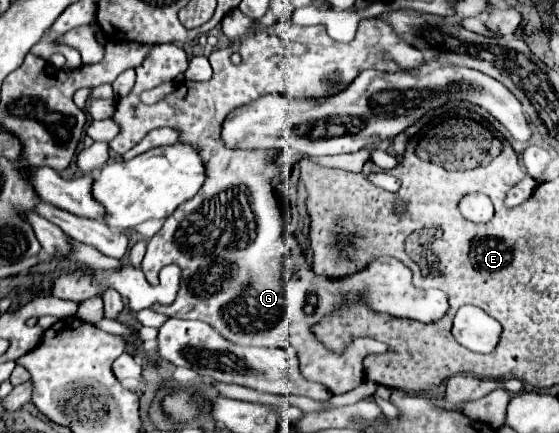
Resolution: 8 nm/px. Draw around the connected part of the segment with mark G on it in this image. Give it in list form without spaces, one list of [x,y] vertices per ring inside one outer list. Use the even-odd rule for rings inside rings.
[[[382,19],[360,21],[356,37],[350,43],[338,43],[338,41],[330,39],[324,25],[312,25],[312,27],[290,25],[290,29],[284,31],[284,35],[288,35],[284,39],[302,43],[306,47],[304,55],[292,55],[284,49],[278,27],[280,25],[272,25],[268,29],[258,31],[254,37],[244,39],[238,47],[238,53],[242,55],[240,65],[234,65],[230,61],[232,49],[214,51],[210,55],[210,65],[214,69],[214,75],[210,81],[204,81],[204,83],[182,81],[174,89],[174,93],[170,93],[158,105],[144,105],[144,103],[140,103],[140,91],[152,89],[166,81],[176,81],[176,77],[180,73],[184,73],[188,67],[188,57],[182,47],[172,45],[172,43],[154,45],[152,53],[146,57],[146,61],[140,67],[136,67],[134,89],[130,91],[130,95],[122,97],[116,105],[114,121],[120,125],[122,131],[116,139],[110,141],[110,149],[114,153],[122,155],[128,149],[132,149],[142,137],[145,137],[150,129],[174,127],[174,129],[184,131],[180,137],[180,143],[188,141],[188,143],[198,145],[200,153],[204,157],[204,163],[208,165],[208,181],[204,183],[200,193],[196,193],[196,197],[192,197],[190,201],[182,203],[172,213],[172,217],[168,217],[164,221],[164,227],[160,229],[160,233],[154,235],[148,243],[148,251],[142,261],[142,271],[150,285],[158,283],[158,271],[164,265],[176,263],[182,269],[182,285],[180,285],[180,293],[178,293],[176,301],[172,305],[154,305],[152,309],[166,317],[200,319],[200,321],[212,325],[224,339],[230,339],[238,345],[256,345],[256,347],[292,345],[298,353],[300,371],[304,373],[304,377],[308,377],[308,381],[322,383],[333,394],[340,395],[345,391],[353,390],[354,386],[359,386],[363,382],[362,362],[368,354],[380,354],[388,350],[385,343],[368,337],[355,339],[348,345],[346,353],[340,353],[340,355],[328,351],[322,343],[318,343],[318,339],[310,333],[310,327],[316,321],[320,321],[320,317],[328,315],[336,307],[342,293],[346,293],[350,289],[364,291],[368,305],[376,307],[376,311],[384,311],[395,317],[408,318],[422,323],[434,323],[440,317],[444,317],[444,313],[448,311],[448,297],[446,297],[446,293],[442,293],[438,289],[428,289],[428,291],[416,289],[412,285],[410,269],[394,257],[378,257],[372,263],[368,263],[368,267],[364,267],[362,271],[358,271],[354,275],[338,277],[338,279],[330,279],[326,275],[316,275],[308,265],[294,265],[288,271],[286,269],[288,253],[284,247],[284,235],[286,235],[290,219],[288,219],[288,209],[282,205],[282,201],[276,193],[276,185],[274,185],[274,179],[282,173],[282,169],[278,167],[278,161],[276,161],[278,151],[276,149],[228,149],[220,139],[220,131],[222,131],[224,117],[232,109],[246,105],[250,101],[256,101],[262,95],[280,93],[280,95],[288,95],[290,99],[322,99],[322,97],[342,93],[364,69],[376,69],[376,71],[384,71],[384,73],[394,73],[400,69],[414,69],[424,63],[424,55],[418,49],[414,49],[412,45],[408,45],[406,41],[400,41],[400,37],[396,37],[388,29],[388,25],[384,25]]]

